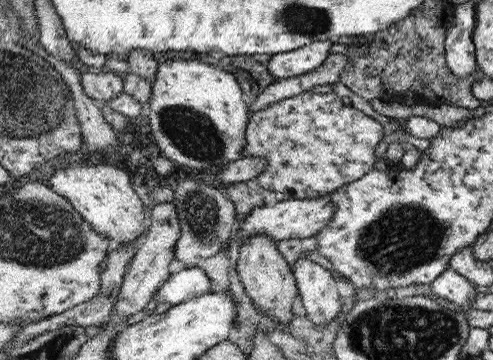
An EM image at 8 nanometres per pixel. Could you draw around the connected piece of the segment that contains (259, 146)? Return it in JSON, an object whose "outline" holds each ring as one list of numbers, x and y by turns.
{"outline":[[306,91,264,110,253,113,247,128,247,148,244,157,266,159,266,169,257,177,264,190,280,192,292,200,318,198,334,193,336,189,363,179,374,170,376,142,382,140,382,124,352,105,344,105,342,97,333,92]]}

